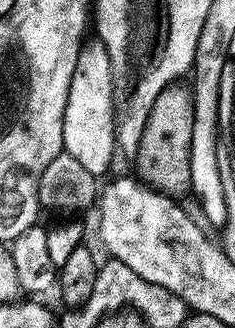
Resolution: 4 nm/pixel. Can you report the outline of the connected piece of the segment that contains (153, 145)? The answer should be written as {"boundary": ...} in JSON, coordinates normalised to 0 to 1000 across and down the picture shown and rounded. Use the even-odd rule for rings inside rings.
{"boundary":[[[694,274],[634,335],[600,427],[570,473],[574,540],[634,582],[715,595],[766,610],[817,576],[809,500],[826,442],[800,430],[800,396],[817,396],[817,323],[800,323],[800,287],[783,274]]]}

